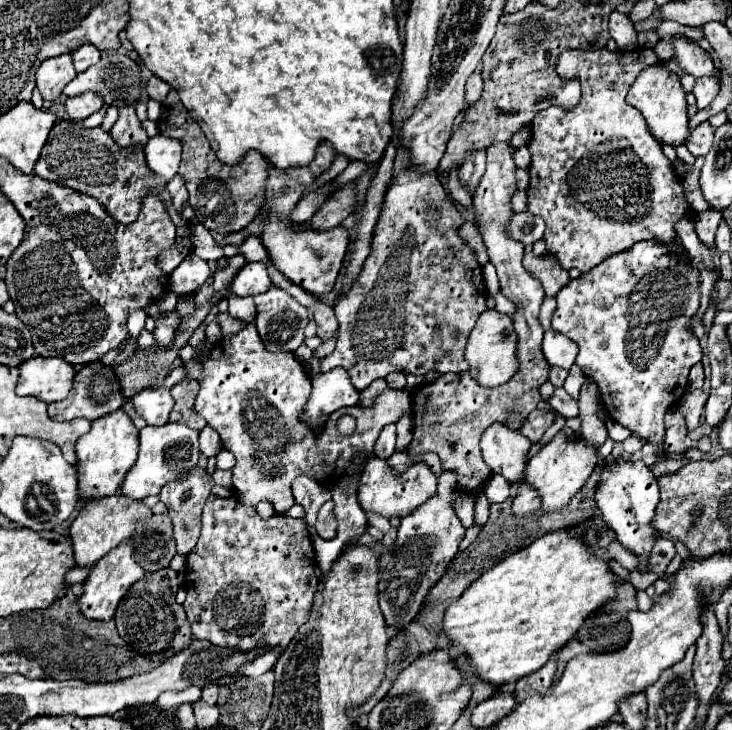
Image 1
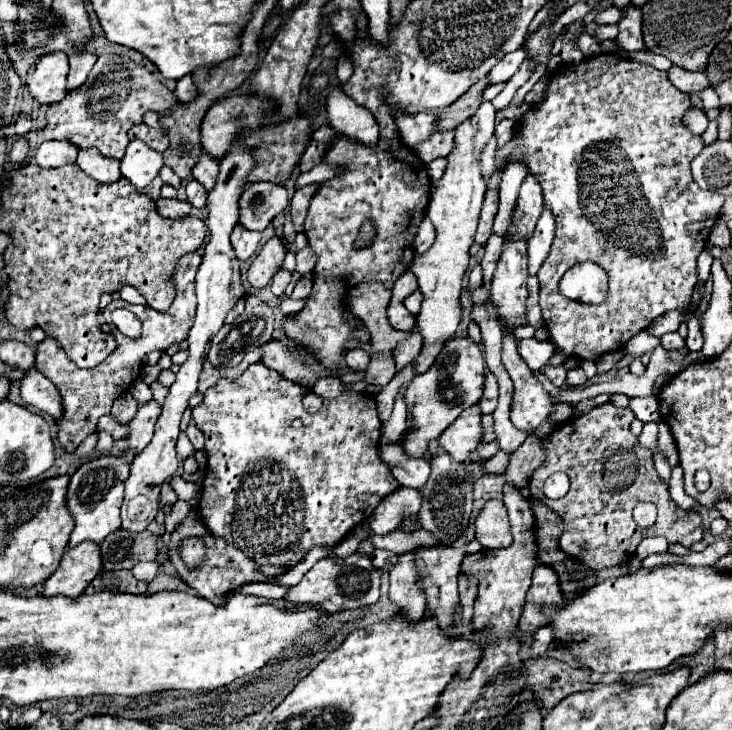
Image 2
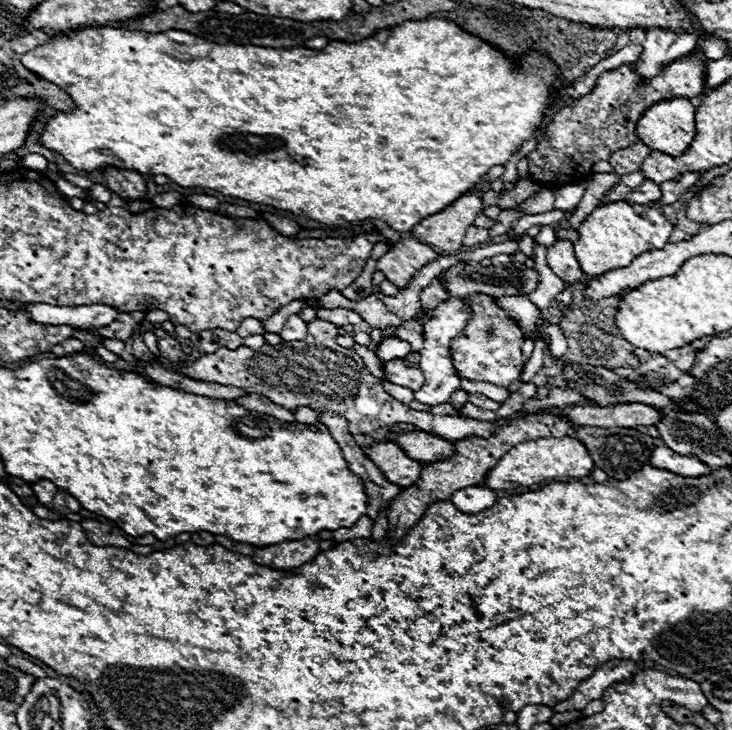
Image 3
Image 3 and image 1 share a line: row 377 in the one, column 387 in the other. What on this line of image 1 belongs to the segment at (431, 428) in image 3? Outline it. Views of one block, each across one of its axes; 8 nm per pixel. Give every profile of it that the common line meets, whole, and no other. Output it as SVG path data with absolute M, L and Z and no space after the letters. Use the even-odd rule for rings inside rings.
M398 142L392 180L370 242L370 256L364 260L358 278L334 302L334 312L340 324L338 342L332 354L320 358L320 372L342 366L348 370L354 386L364 390L372 380L400 370L408 370L416 376L430 370L436 370L438 374L460 374L468 370L462 352L470 330L482 310L486 310L486 288L474 252L458 238L458 234L454 234L462 222L464 220L454 202L446 196L436 170L420 174L410 158L408 146Z

